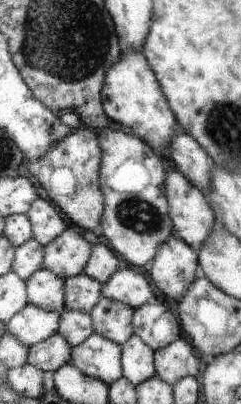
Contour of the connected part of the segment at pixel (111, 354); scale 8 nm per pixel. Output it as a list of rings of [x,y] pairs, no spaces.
[[[98,333],[81,346],[73,347],[72,363],[86,375],[114,385],[125,377],[124,346]]]

